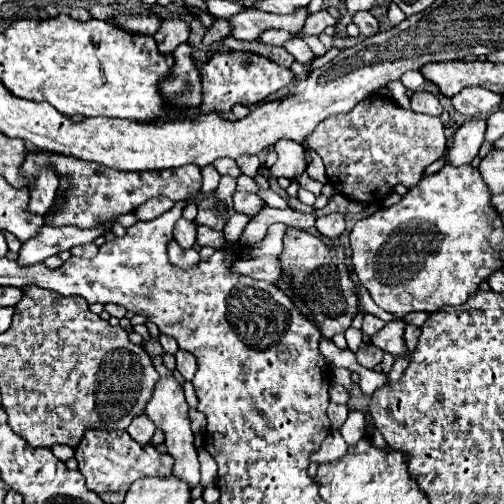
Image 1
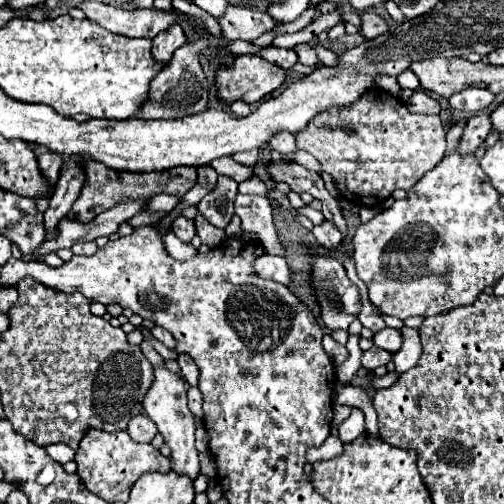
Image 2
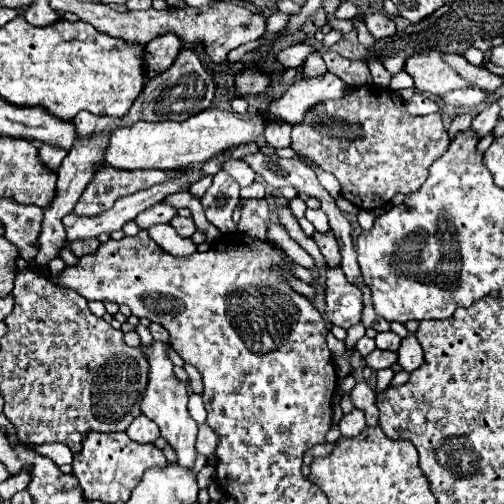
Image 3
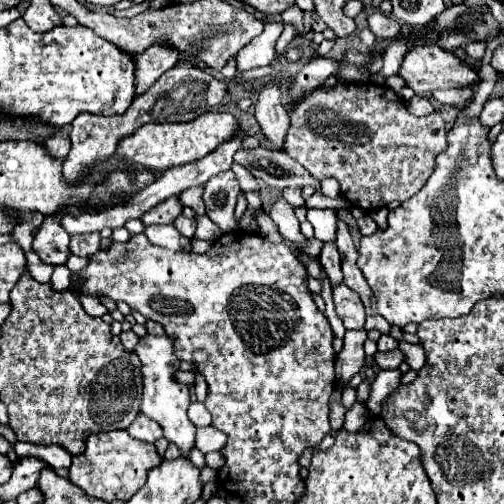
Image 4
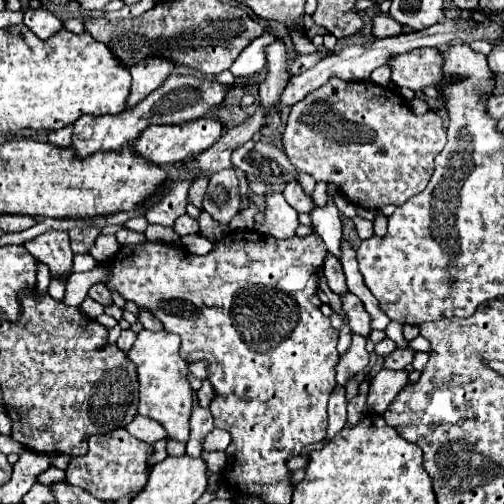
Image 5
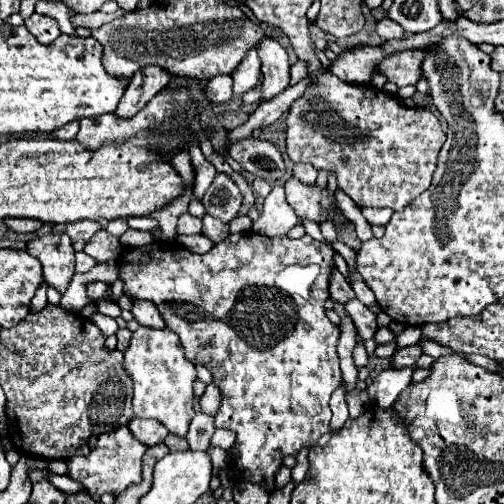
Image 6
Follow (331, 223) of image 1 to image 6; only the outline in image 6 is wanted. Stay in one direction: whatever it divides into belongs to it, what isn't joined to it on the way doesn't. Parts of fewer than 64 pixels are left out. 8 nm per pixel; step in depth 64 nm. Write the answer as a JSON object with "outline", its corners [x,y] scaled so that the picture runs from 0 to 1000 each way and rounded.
{"outline":[[[667,536],[659,540],[659,556],[655,556],[655,587],[663,599],[675,599],[675,603],[687,603],[690,595],[706,591],[706,583],[698,579],[698,567],[683,556],[683,548]]]}

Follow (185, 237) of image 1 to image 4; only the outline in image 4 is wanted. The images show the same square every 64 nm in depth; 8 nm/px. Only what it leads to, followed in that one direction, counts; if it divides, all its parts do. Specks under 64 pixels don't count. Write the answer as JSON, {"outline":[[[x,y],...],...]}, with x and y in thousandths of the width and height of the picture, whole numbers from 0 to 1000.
{"outline":[[[353,429],[353,433],[345,437],[345,448],[349,448],[349,456],[353,456],[361,468],[369,468],[369,472],[381,472],[385,460],[389,460],[389,437],[369,433],[369,429]]]}

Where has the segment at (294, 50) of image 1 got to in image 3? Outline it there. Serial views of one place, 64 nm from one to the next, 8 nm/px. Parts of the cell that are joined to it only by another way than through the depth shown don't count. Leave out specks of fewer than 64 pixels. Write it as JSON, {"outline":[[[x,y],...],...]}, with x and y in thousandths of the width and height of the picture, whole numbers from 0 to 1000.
{"outline":[[[619,103],[599,127],[599,155],[635,151],[643,143],[651,143],[651,135],[647,135],[647,127],[643,127],[643,119],[639,119],[639,111],[631,103]]]}

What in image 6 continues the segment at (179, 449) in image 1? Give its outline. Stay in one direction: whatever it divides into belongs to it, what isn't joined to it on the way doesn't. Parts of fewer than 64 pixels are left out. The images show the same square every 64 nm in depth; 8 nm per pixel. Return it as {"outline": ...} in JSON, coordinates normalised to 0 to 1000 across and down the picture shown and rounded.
{"outline":[[[286,651],[262,659],[262,675],[246,694],[246,734],[266,758],[262,817],[270,829],[306,829],[321,837],[333,857],[369,865],[377,833],[385,829],[385,758],[389,730],[365,706],[365,690],[349,659],[333,651]]]}

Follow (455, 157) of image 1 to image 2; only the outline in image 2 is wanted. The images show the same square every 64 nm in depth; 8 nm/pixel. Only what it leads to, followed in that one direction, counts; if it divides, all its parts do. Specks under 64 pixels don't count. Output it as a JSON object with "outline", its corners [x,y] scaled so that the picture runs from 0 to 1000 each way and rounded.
{"outline":[[[952,222],[944,230],[929,234],[929,246],[921,254],[917,266],[917,282],[913,282],[913,298],[921,306],[940,306],[940,298],[964,278],[964,270],[976,258],[976,238],[972,238],[972,222]]]}

